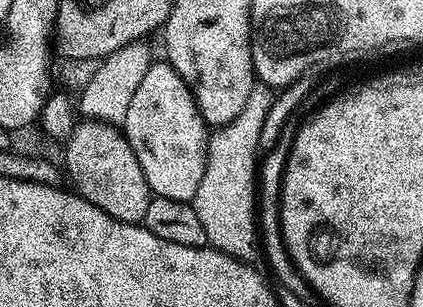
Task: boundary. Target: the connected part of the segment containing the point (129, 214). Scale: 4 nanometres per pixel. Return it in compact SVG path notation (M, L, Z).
M91 120L77 121L63 146L62 166L66 171L67 181L73 182L71 185L75 193L90 204L102 208L102 212L106 212L106 216L114 220L143 223L146 208L154 195L146 184L146 176L142 172L142 164L138 164L138 156L134 156L134 148L130 148L117 127Z

